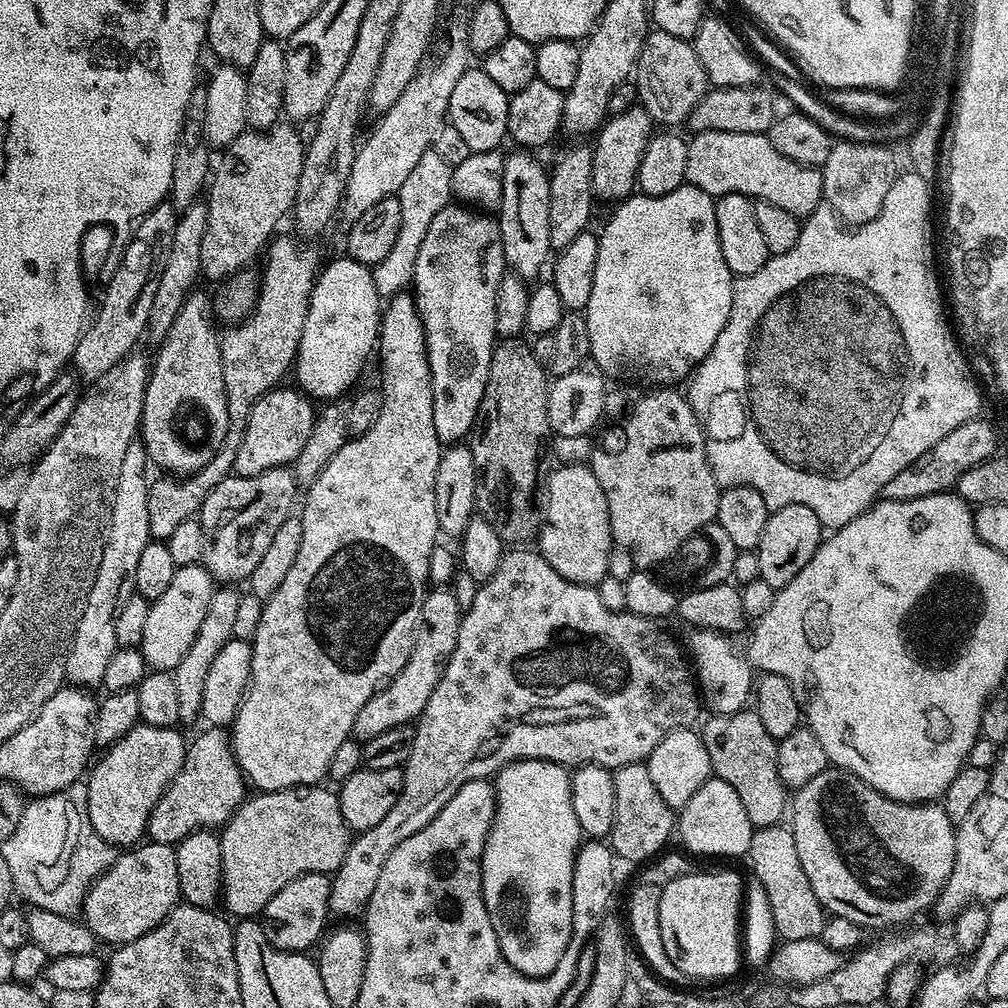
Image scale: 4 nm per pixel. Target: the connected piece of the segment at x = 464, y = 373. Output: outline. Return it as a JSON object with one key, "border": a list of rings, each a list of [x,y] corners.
{"border":[[[447,206],[434,215],[426,238],[418,252],[411,287],[416,288],[416,309],[422,318],[426,350],[430,362],[432,379],[432,401],[434,402],[434,430],[441,445],[452,446],[463,441],[471,433],[482,394],[486,390],[492,351],[498,344],[494,326],[494,294],[498,294],[498,282],[506,275],[502,234],[500,225],[491,215],[468,206]]]}

